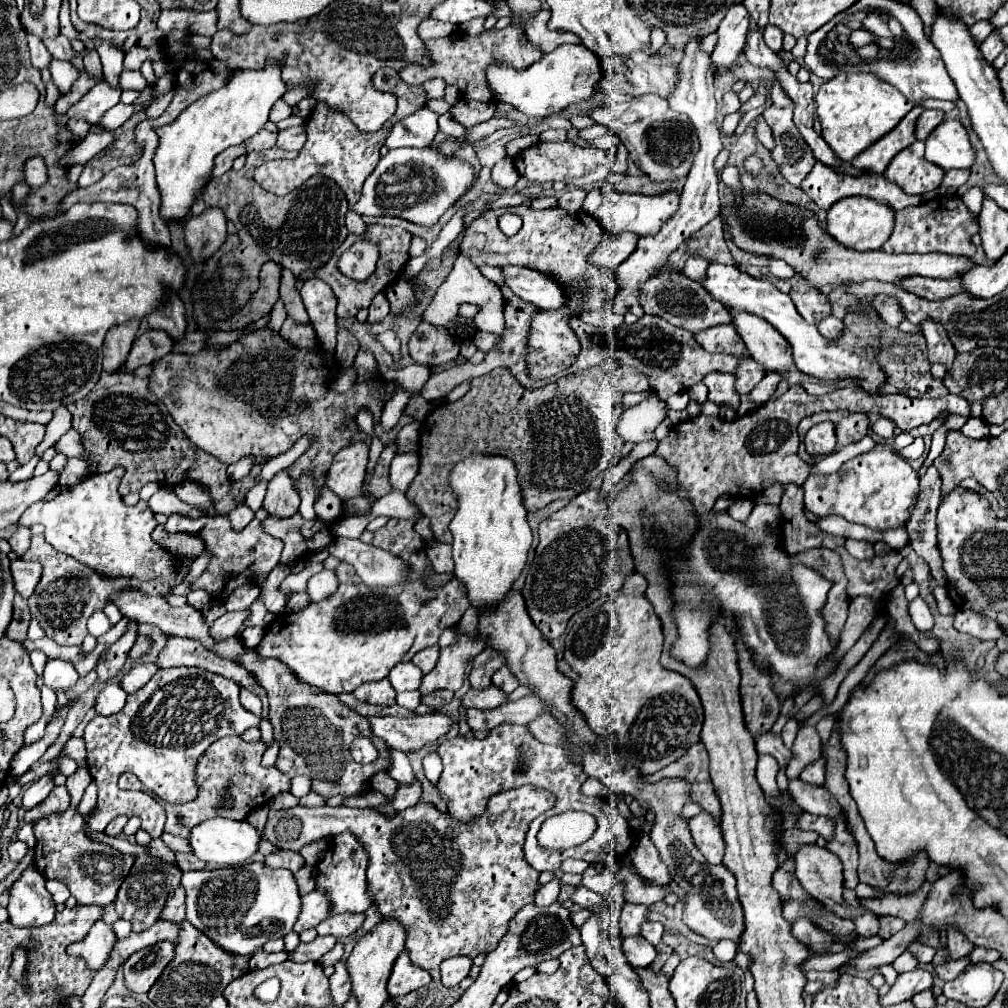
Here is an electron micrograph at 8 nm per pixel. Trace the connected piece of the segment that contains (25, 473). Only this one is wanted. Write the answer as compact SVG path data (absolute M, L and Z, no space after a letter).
M34 455L33 458L25 465L21 465L15 473L11 473L9 475L9 481L13 482L19 482L19 481L25 481L25 479L29 479L29 477L33 477L34 469L39 461L39 458L37 455Z

